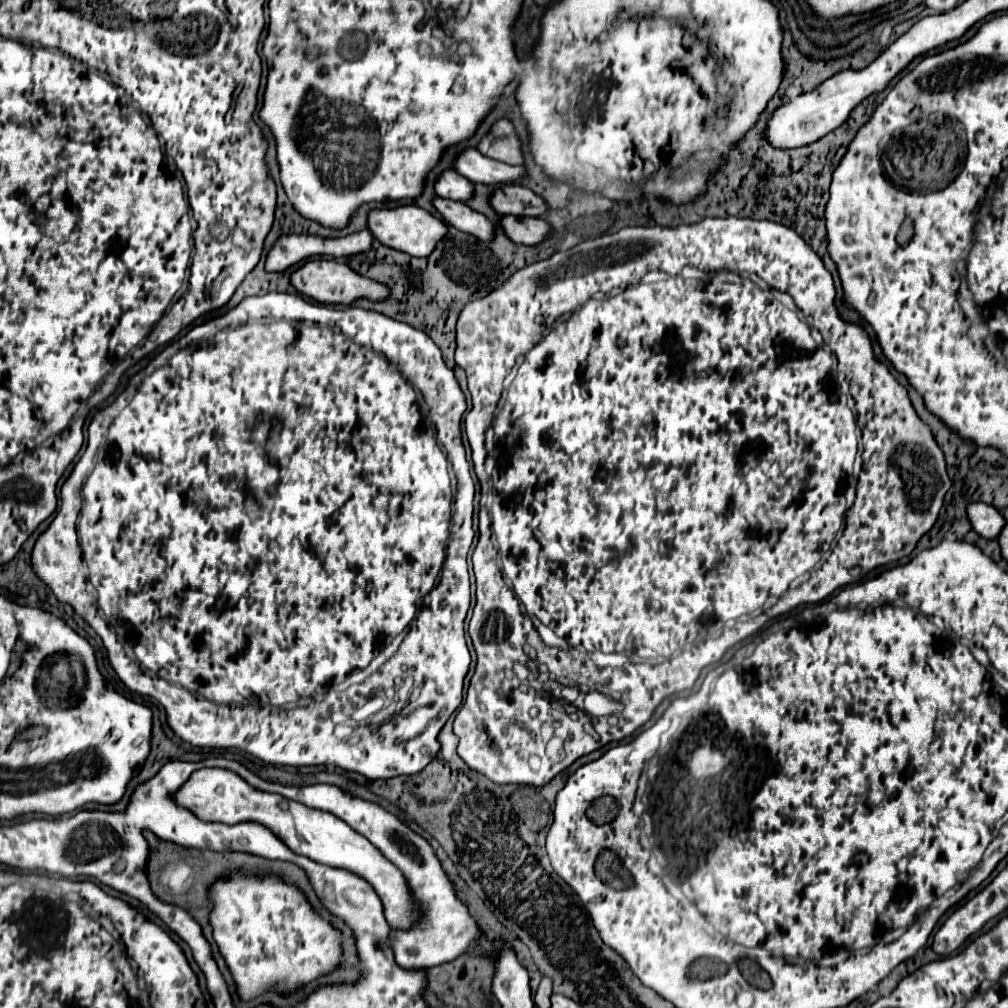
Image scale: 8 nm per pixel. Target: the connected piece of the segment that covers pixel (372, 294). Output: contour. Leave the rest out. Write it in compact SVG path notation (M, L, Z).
M311 260L297 268L291 276L291 284L301 292L307 294L309 298L321 302L321 304L353 304L359 298L371 300L371 302L385 302L391 296L391 290L387 284L375 282L367 276L361 276L347 264L335 262L335 260Z

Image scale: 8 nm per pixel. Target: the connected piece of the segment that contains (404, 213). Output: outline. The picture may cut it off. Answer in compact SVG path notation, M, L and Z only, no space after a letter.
M399 206L393 210L373 210L369 216L369 230L379 242L383 242L389 248L401 250L409 256L427 258L435 250L437 242L445 238L445 234L449 232L449 226L441 218L435 218L433 214L429 214L419 206Z

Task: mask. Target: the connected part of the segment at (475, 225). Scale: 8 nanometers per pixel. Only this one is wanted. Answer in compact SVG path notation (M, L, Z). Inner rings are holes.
M439 196L433 200L433 204L441 212L443 220L449 222L451 226L455 226L457 230L473 234L479 240L495 238L495 224L487 216L471 210L467 204L455 202L455 200L445 200Z

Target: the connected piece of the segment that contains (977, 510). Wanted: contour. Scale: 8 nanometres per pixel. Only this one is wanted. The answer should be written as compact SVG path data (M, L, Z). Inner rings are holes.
M975 502L975 504L969 504L967 506L967 516L971 520L971 526L973 530L987 538L987 540L993 540L999 536L999 532L1003 530L1005 526L1005 518L999 510L993 510L993 506L985 506L983 502Z

